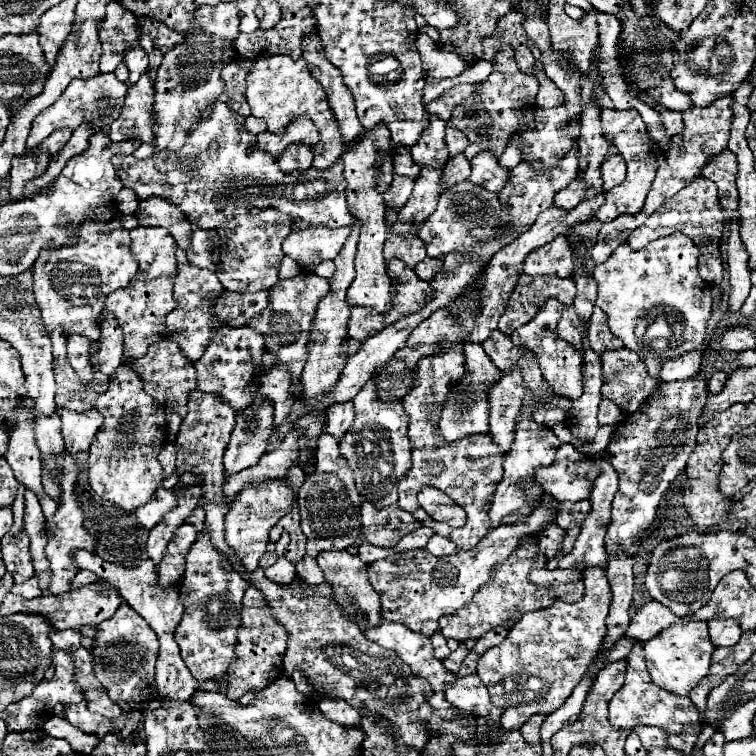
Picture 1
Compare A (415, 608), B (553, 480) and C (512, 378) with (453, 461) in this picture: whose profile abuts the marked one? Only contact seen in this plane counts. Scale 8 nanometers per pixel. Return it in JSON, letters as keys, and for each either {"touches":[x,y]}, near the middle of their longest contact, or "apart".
{"A":{"touches":[477,543]},"B":"apart","C":{"touches":[495,444]}}

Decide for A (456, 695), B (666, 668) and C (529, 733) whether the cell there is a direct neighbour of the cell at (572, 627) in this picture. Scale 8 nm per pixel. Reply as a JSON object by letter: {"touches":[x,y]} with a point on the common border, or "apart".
{"A":{"touches":[490,697]},"B":"apart","C":{"touches":[530,718]}}

